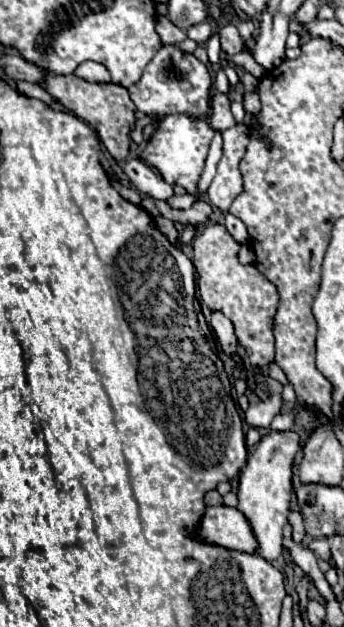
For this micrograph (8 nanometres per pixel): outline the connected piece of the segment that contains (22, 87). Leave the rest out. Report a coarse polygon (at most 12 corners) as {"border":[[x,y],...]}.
{"border":[[18,81],[16,88],[24,96],[54,104],[48,92],[36,84]]}

